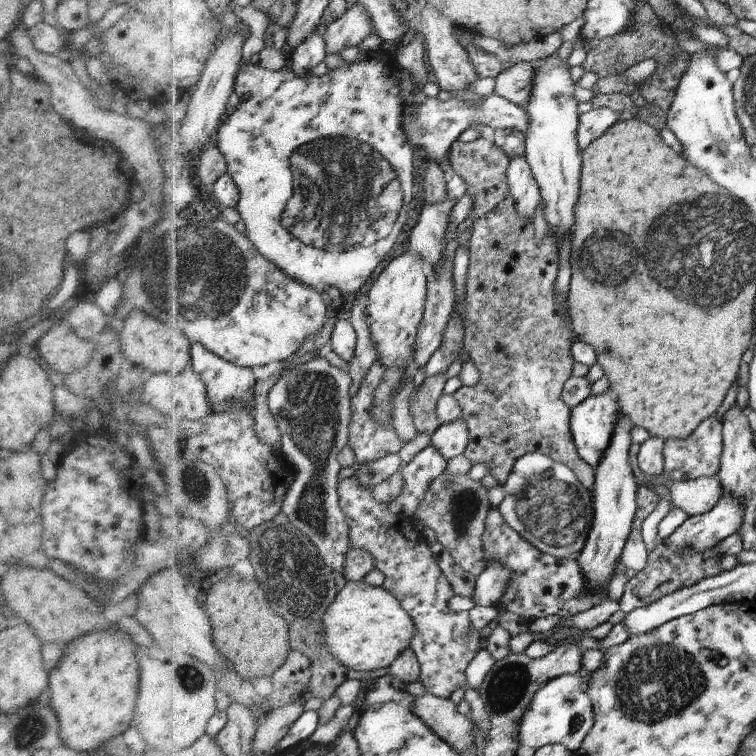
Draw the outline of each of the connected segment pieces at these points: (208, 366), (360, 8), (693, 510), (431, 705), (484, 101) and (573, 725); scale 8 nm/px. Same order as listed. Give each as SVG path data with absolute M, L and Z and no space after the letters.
M202 343L193 345L193 368L209 388L211 406L222 413L233 403L252 404L254 388L258 384L254 370L218 356Z
M358 1L327 30L327 49L330 55L339 55L348 46L359 46L374 33L375 23L367 6Z
M662 475L646 479L665 485L670 491L673 506L684 510L689 517L712 510L723 496L723 490L716 475L687 481L668 480Z
M431 693L417 696L415 711L457 753L475 746L473 731L475 724L470 716L458 712L457 706L450 698Z
M402 68L399 85L402 88L401 97L405 100L404 128L409 141L423 151L427 158L440 165L448 181L455 175L454 169L449 163L449 148L467 128L480 123L495 130L516 129L524 134L528 130L527 110L504 97L490 94L482 98L478 97L476 100L462 101L452 97L447 101L440 101L437 97L429 97L422 89L418 89L419 86L413 74L404 68Z
M563 674L545 682L535 693L524 711L522 718L519 720L519 731L517 741L519 744L524 744L528 748L534 750L543 747L544 745L563 744L564 746L578 751L583 744L583 740L589 734L594 724L594 704L590 697L589 682L584 680L578 674Z

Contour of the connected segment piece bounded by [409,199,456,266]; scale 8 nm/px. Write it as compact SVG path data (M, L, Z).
M450 199L441 203L423 202L418 221L410 232L411 250L423 257L430 266L441 261L442 251L448 242L445 234L450 213L455 204L456 201Z

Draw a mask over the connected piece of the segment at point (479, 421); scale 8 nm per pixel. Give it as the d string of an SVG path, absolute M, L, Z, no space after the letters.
M510 195L483 217L476 219L470 230L469 265L467 284L465 286L467 308L463 320L463 325L465 326L463 348L469 354L469 360L478 366L481 377L477 385L469 387L462 386L453 394L456 400L458 400L460 408L463 409L463 419L469 430L469 441L463 452L464 458L468 458L473 465L478 464L478 462L486 464L489 474L496 479L498 485L503 485L507 482L507 475L510 474L514 461L526 452L531 453L537 450L539 453L544 453L552 457L552 460L556 462L568 465L568 468L571 468L572 472L575 472L575 475L579 477L580 484L592 486L595 484L595 468L592 468L586 461L583 461L576 450L570 430L571 408L561 397L564 383L572 375L572 366L574 366L575 360L571 355L571 344L574 342L576 336L574 334L574 328L571 326L571 318L569 315L566 314L567 317L562 318L562 313L564 311L567 313L566 302L562 302L562 299L554 299L554 290L552 289L552 284L554 284L556 276L558 276L558 243L555 242L555 237L548 230L546 236L543 238L542 244L536 245L536 242L534 242L532 220L528 221L518 214L515 200Z

